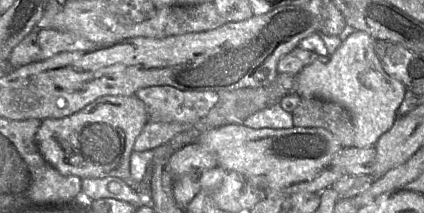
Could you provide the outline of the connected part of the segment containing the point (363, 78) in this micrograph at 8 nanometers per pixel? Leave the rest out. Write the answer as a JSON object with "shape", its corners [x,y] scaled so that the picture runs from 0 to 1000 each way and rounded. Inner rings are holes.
{"shape":[[[837,141],[804,192],[771,296],[745,286],[700,347],[696,437],[710,460],[752,460],[809,498],[828,540],[837,629],[835,685],[868,695],[927,592],[960,408],[903,324],[884,249],[887,183]]]}

